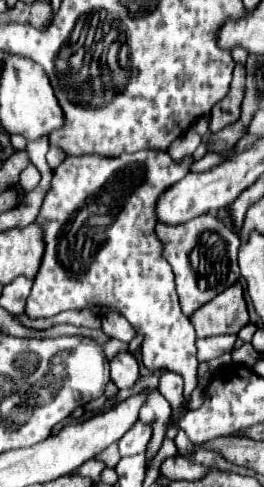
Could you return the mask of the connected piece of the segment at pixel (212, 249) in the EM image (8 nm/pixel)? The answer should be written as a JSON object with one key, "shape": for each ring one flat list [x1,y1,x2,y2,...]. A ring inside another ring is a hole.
{"shape":[[207,212,177,226,165,226,159,222,155,232,163,244,163,256,173,268,175,286,185,316,191,316,197,308,213,300,221,290,239,282,241,272,237,266,237,248,241,242,239,236,227,224,223,224,217,214]]}

